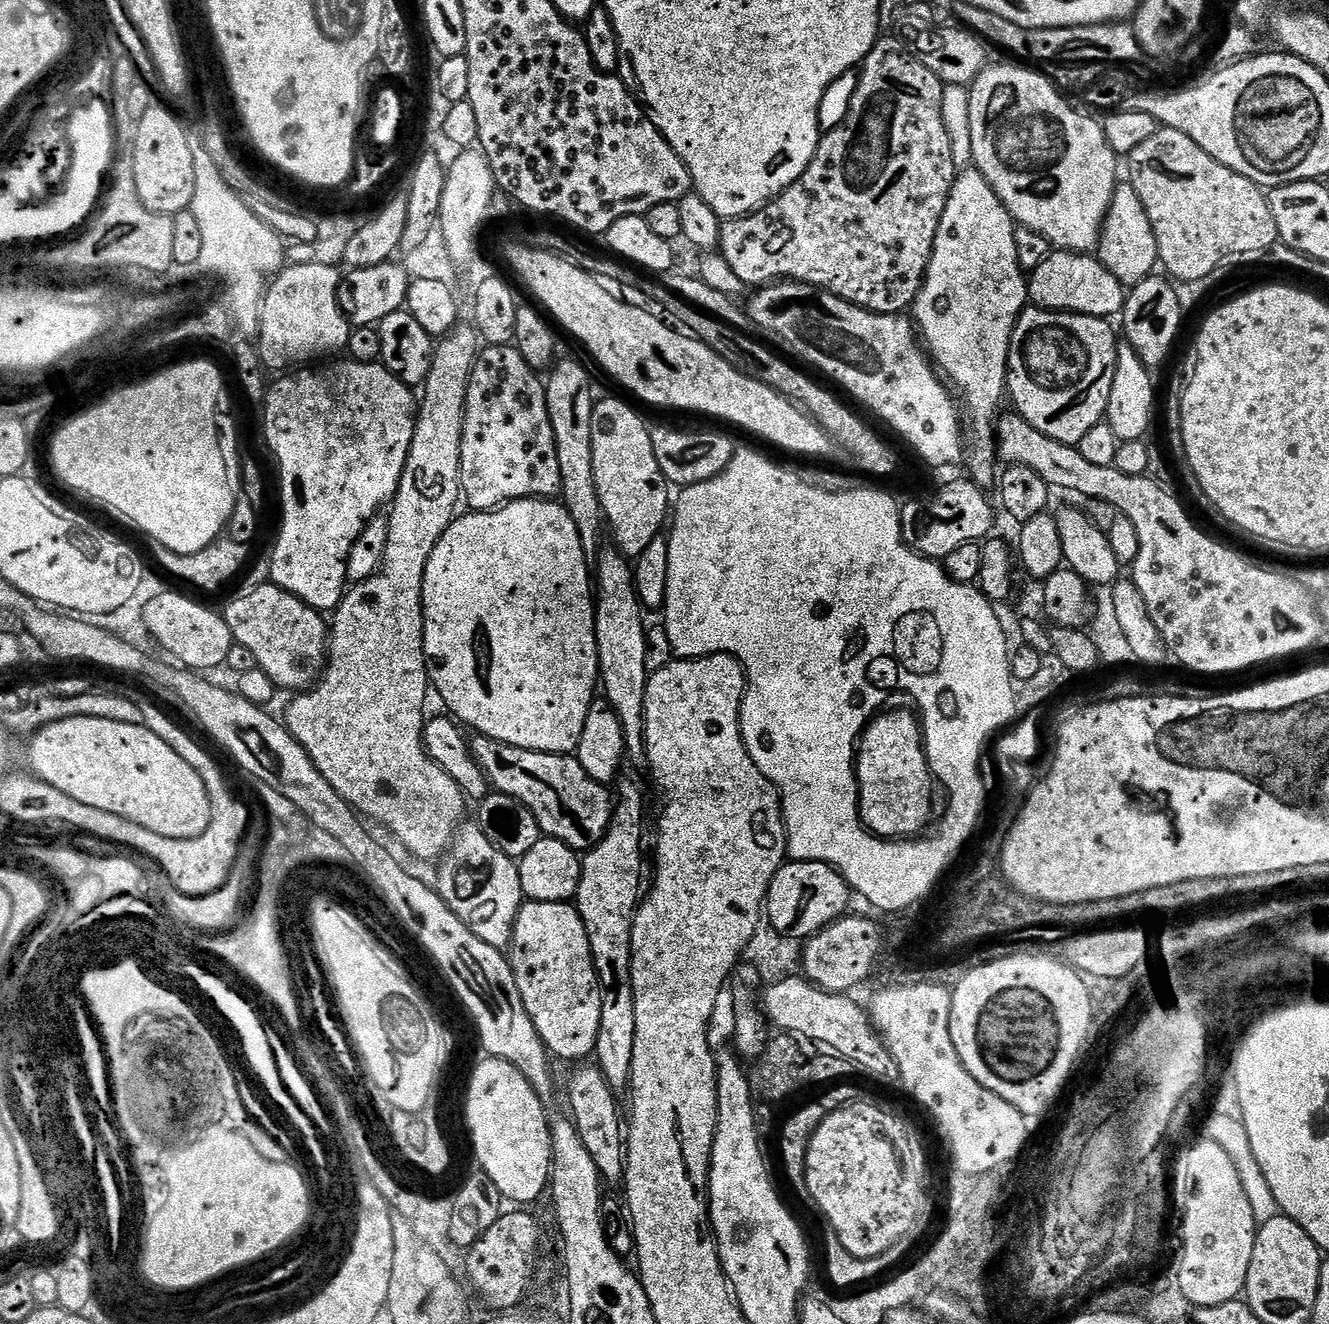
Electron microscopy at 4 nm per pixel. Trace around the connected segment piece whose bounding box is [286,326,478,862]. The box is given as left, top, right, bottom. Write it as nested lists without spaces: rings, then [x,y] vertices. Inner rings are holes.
[[[457,326],[443,337],[435,345],[432,353],[432,365],[430,366],[430,374],[424,379],[422,385],[422,395],[418,400],[418,411],[416,413],[416,429],[414,430],[414,442],[410,442],[410,454],[406,458],[406,466],[402,470],[402,478],[400,485],[396,491],[396,497],[390,502],[392,513],[386,516],[388,521],[388,537],[386,538],[386,550],[384,558],[380,561],[380,567],[375,576],[369,580],[362,580],[353,583],[351,587],[345,591],[344,599],[340,601],[340,605],[334,609],[334,615],[330,620],[330,639],[328,641],[328,659],[323,676],[320,677],[318,683],[299,693],[295,697],[296,700],[288,708],[288,720],[286,719],[286,727],[288,733],[298,741],[306,750],[306,754],[310,754],[310,758],[314,762],[314,766],[322,774],[322,778],[326,778],[326,782],[330,782],[330,786],[334,786],[334,790],[338,790],[338,794],[352,808],[356,809],[361,817],[369,818],[373,816],[380,824],[385,824],[390,831],[396,835],[396,840],[404,848],[409,848],[414,855],[420,860],[439,861],[444,853],[448,851],[448,846],[452,842],[453,836],[456,834],[457,828],[460,827],[464,816],[464,804],[466,805],[466,797],[464,791],[458,786],[458,782],[454,782],[454,778],[450,778],[450,774],[446,774],[446,770],[442,770],[442,766],[435,764],[430,757],[424,753],[424,722],[426,719],[426,711],[424,712],[424,699],[427,698],[428,692],[430,696],[430,681],[428,679],[428,662],[424,659],[424,603],[422,602],[422,582],[424,581],[424,567],[430,558],[430,554],[434,554],[434,546],[438,546],[438,538],[442,538],[442,534],[446,534],[446,530],[452,525],[452,521],[458,515],[456,507],[462,504],[462,489],[460,486],[460,451],[462,450],[462,422],[464,421],[464,399],[466,398],[466,390],[470,382],[470,374],[472,367],[476,364],[478,355],[478,333],[475,327]]]

